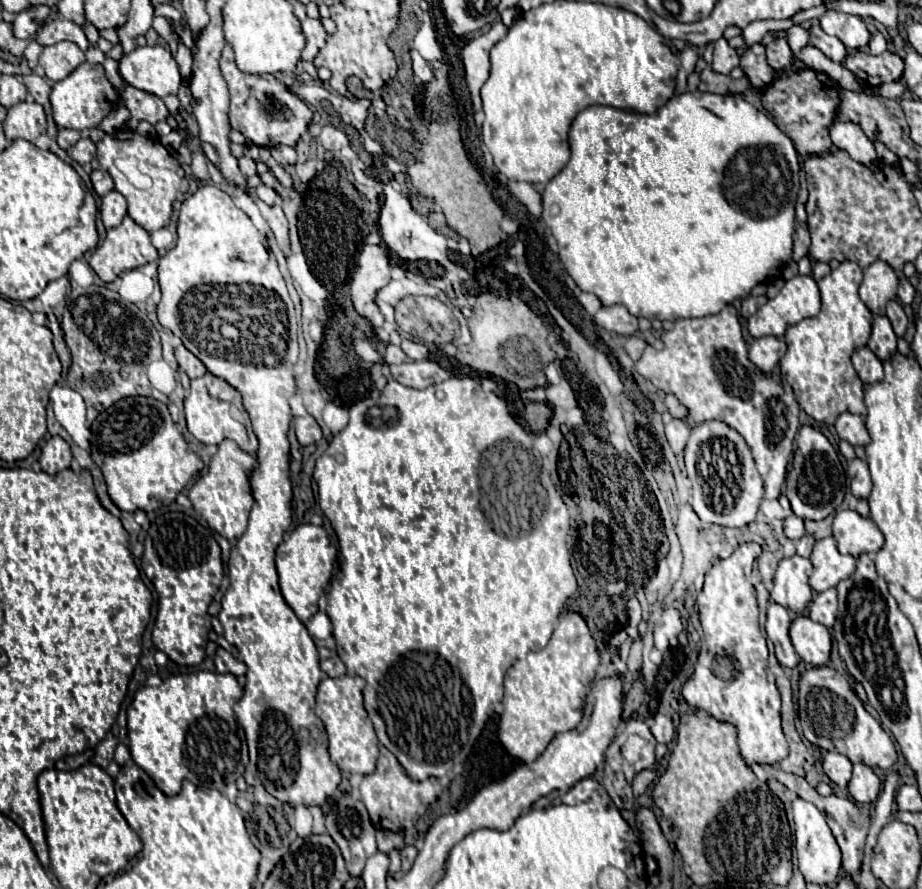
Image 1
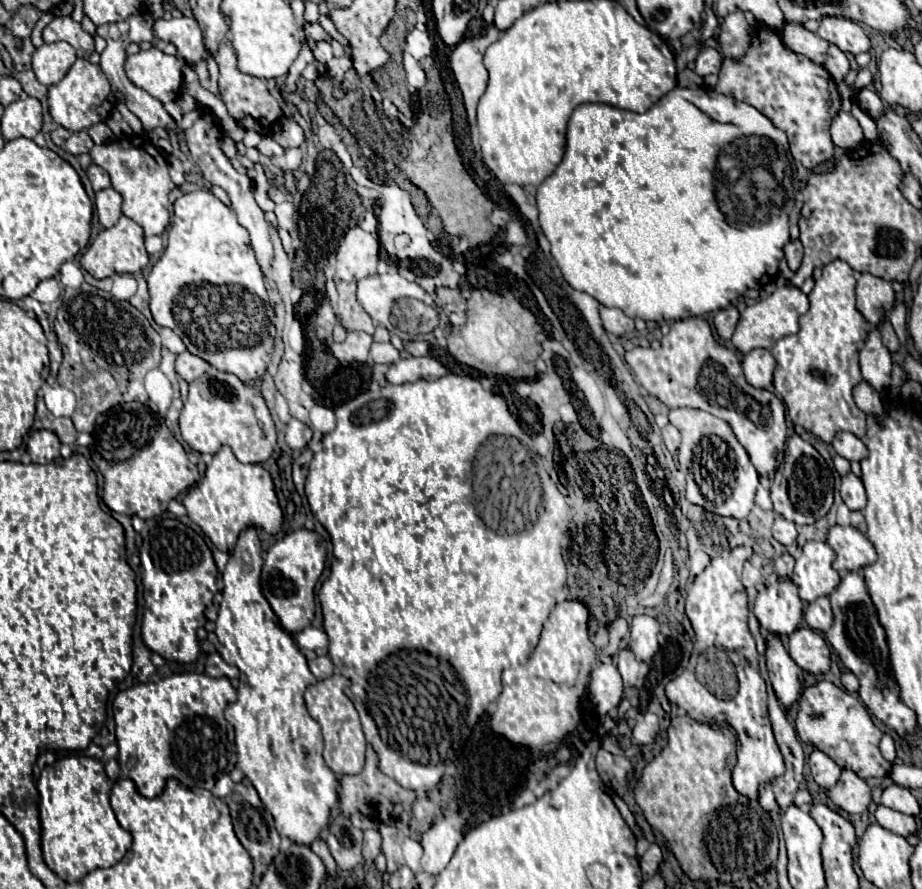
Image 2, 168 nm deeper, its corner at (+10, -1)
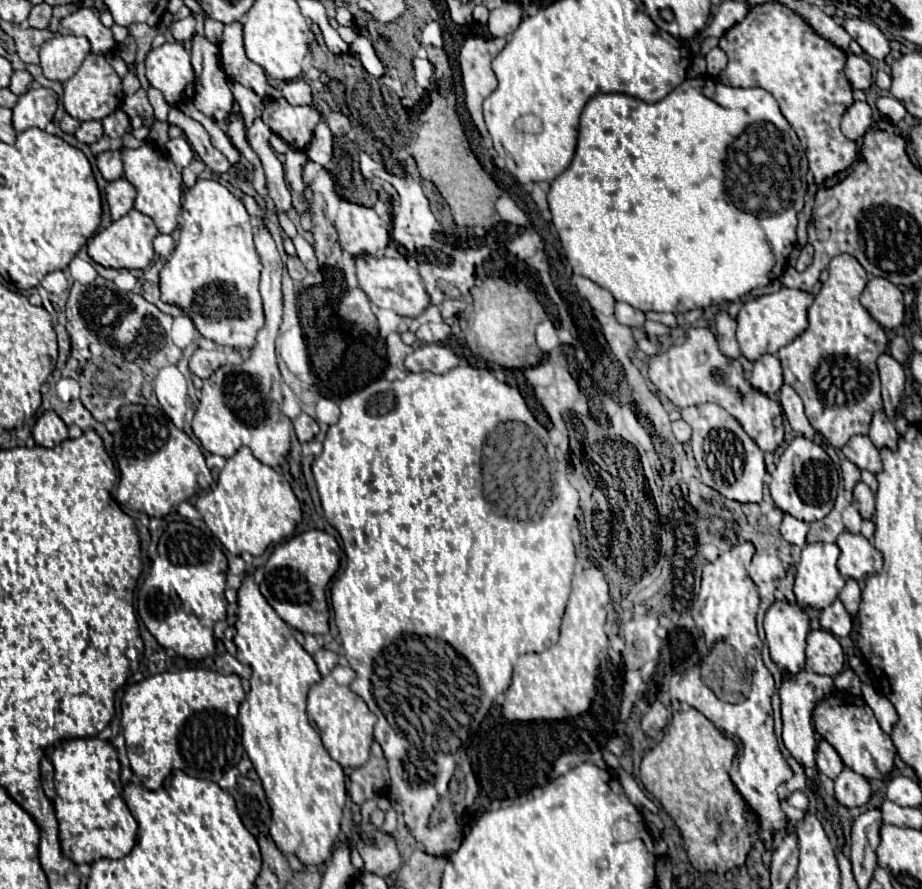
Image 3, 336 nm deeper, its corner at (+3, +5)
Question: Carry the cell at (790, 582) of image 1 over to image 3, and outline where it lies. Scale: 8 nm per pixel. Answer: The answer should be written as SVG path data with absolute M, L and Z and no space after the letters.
M775 601L765 613L765 633L769 653L785 675L797 675L805 667L805 637L809 633L809 617L795 603Z

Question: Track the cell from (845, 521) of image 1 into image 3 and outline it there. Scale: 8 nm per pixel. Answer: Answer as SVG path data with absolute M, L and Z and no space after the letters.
M845 531L839 535L837 545L841 549L837 567L843 577L863 583L867 575L877 575L883 569L881 553L863 535Z

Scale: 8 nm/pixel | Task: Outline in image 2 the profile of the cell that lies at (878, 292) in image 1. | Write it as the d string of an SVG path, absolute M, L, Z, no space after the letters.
M862 273L856 283L856 309L870 325L878 325L894 307L894 289L882 277Z

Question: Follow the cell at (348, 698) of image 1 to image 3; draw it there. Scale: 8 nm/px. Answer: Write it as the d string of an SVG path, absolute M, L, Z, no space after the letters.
M327 675L309 689L307 715L311 723L317 727L325 749L335 761L339 761L341 767L355 769L367 763L369 745L373 741L373 725L377 719L357 693L353 693L347 685L335 683L335 679Z

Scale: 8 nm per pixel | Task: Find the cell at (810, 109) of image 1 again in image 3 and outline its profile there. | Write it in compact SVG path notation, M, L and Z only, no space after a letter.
M781 3L751 7L741 23L733 25L723 33L723 37L719 39L719 49L723 49L729 57L729 65L725 67L725 73L719 73L719 81L725 81L725 85L731 87L761 87L777 99L783 117L801 139L801 145L809 159L809 169L813 171L817 185L853 165L853 161L857 159L857 143L847 139L839 129L843 113L853 103L853 89L843 71L847 59L843 49L821 37L809 23L805 23L801 15L793 13Z

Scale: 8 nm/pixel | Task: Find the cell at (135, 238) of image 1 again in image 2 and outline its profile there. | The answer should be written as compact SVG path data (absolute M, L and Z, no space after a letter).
M122 215L114 227L98 233L98 237L92 241L92 245L82 255L80 265L94 279L106 279L106 277L116 275L116 273L140 273L148 265L148 253L144 249L142 227L138 223L134 223L132 219Z

